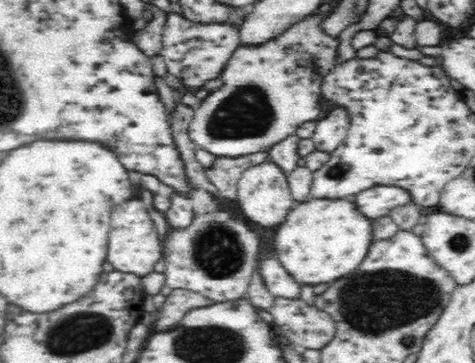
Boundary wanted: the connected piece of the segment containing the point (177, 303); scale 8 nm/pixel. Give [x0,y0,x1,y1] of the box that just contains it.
[154,289,212,332]

